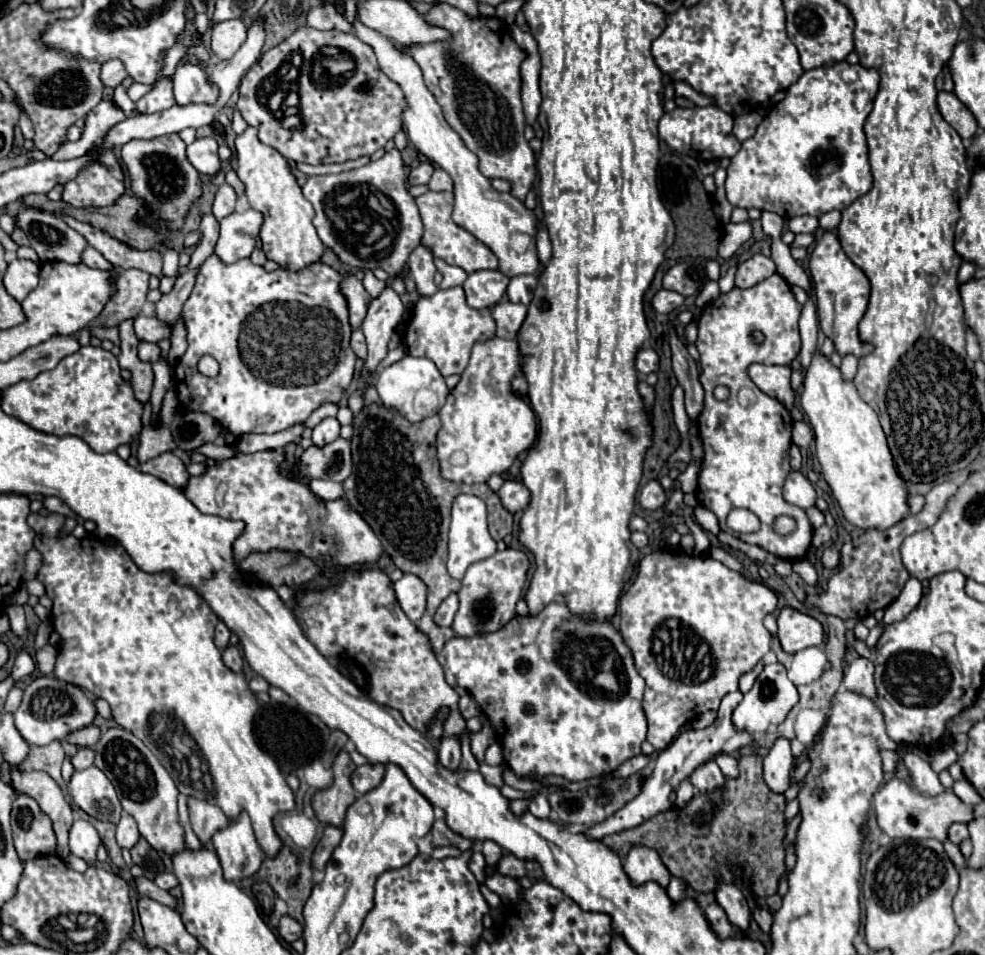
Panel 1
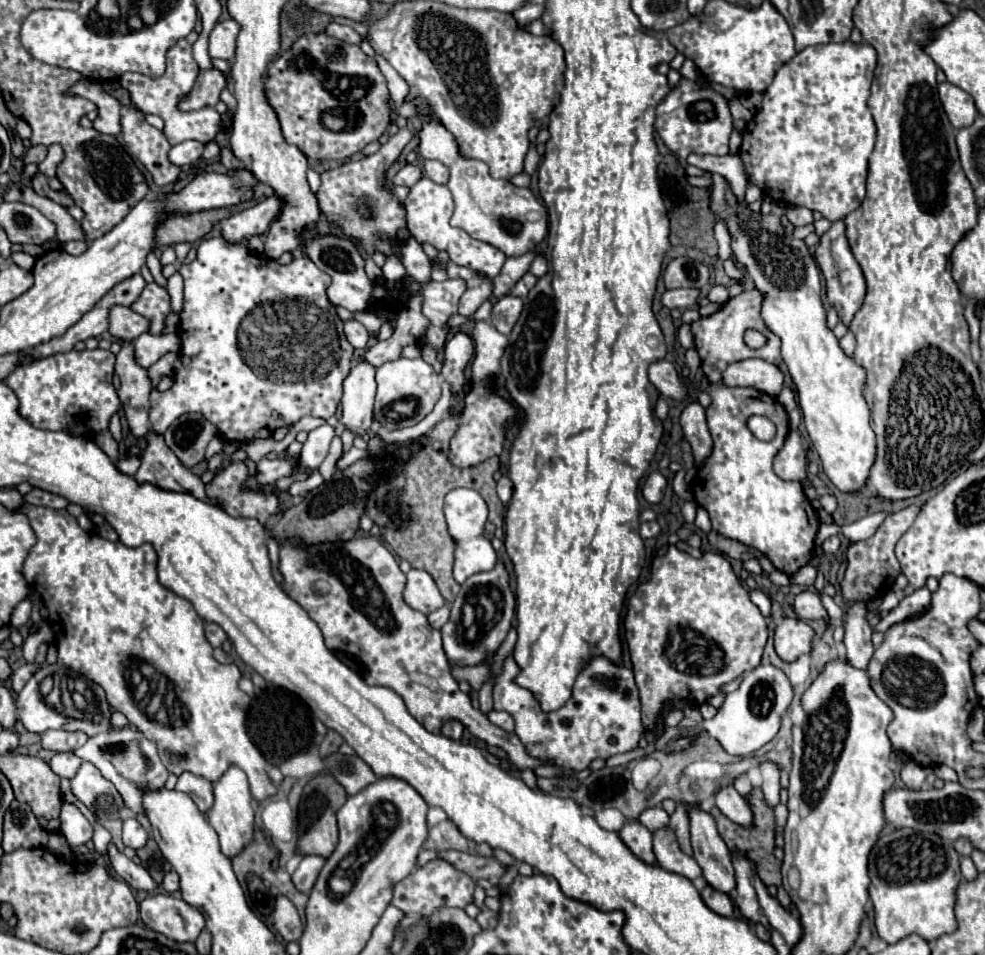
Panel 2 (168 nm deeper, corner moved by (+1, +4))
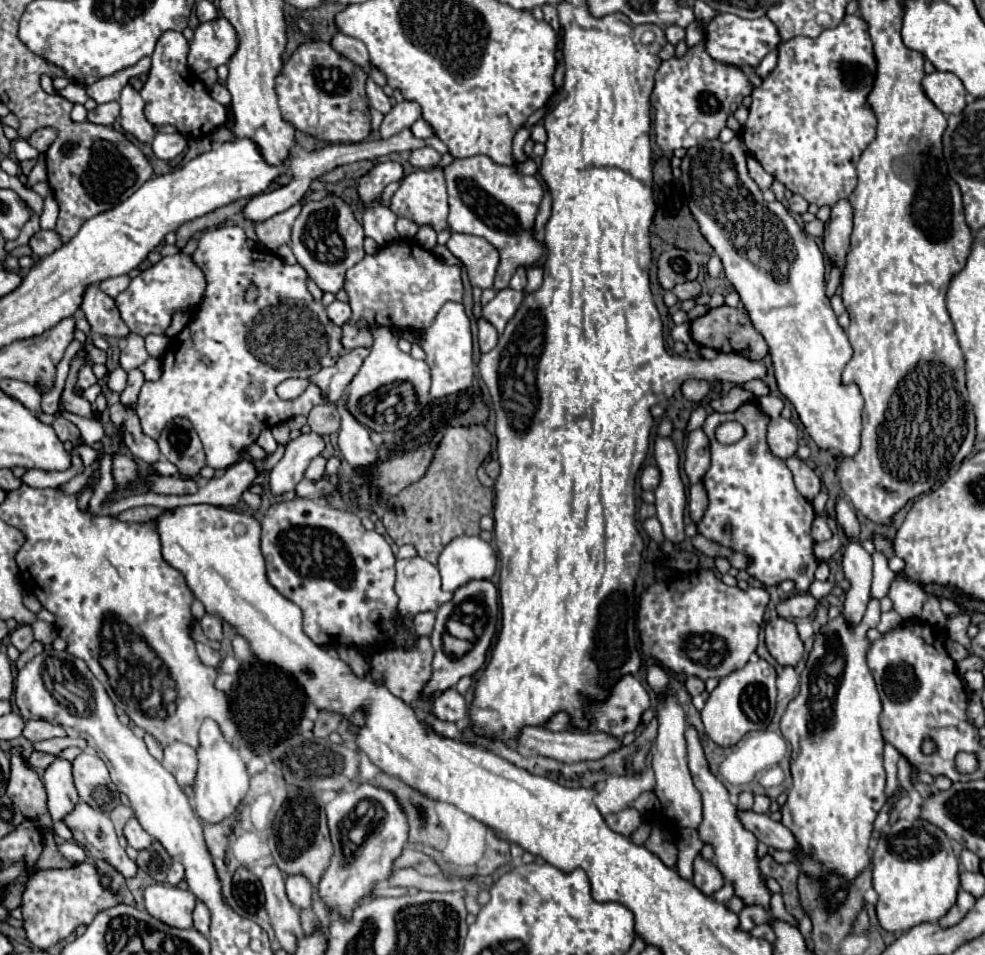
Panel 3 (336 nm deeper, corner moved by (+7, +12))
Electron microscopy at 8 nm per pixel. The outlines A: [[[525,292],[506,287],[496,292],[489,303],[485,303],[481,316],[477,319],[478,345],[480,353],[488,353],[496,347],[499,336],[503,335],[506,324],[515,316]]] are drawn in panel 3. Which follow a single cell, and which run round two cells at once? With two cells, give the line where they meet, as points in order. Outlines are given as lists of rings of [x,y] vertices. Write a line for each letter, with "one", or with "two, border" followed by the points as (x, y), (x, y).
A: two, border (481, 316), (494, 327), (499, 335)

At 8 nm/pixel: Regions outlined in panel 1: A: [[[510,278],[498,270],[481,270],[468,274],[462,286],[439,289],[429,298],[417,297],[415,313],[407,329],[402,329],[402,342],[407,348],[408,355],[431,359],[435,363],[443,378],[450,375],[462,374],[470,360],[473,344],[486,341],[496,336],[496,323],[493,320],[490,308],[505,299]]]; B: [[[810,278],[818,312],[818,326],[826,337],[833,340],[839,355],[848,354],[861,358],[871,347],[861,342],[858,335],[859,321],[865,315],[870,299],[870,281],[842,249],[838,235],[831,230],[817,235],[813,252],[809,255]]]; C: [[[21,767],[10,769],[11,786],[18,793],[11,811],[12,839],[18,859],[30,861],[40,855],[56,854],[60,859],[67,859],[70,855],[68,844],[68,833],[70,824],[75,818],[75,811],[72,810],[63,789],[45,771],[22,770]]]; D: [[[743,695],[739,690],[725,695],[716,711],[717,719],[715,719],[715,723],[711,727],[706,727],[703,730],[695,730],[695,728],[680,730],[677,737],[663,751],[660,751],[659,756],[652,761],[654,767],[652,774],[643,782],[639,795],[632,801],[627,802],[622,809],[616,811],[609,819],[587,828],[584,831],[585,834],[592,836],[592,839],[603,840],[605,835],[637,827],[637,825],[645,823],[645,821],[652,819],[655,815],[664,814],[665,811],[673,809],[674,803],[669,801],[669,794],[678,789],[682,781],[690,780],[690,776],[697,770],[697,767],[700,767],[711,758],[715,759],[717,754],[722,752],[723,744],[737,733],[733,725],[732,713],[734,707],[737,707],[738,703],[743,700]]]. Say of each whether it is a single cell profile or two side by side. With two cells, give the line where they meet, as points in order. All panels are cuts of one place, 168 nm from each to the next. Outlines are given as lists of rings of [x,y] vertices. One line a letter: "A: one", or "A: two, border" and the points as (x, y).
A: two, border (462, 285), (466, 302), (471, 307), (477, 309), (489, 308)
B: one
C: two, border (18, 794), (24, 793), (31, 797), (48, 817), (55, 838), (56, 853)
D: one

